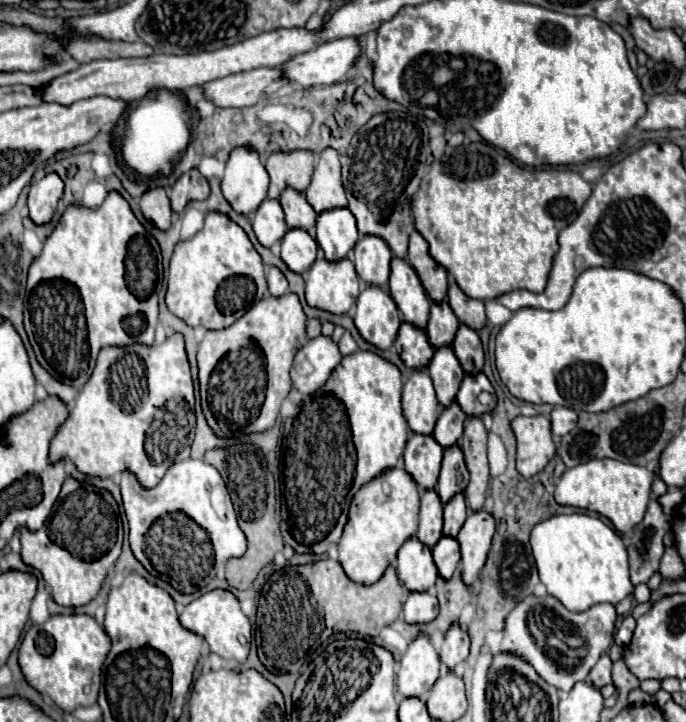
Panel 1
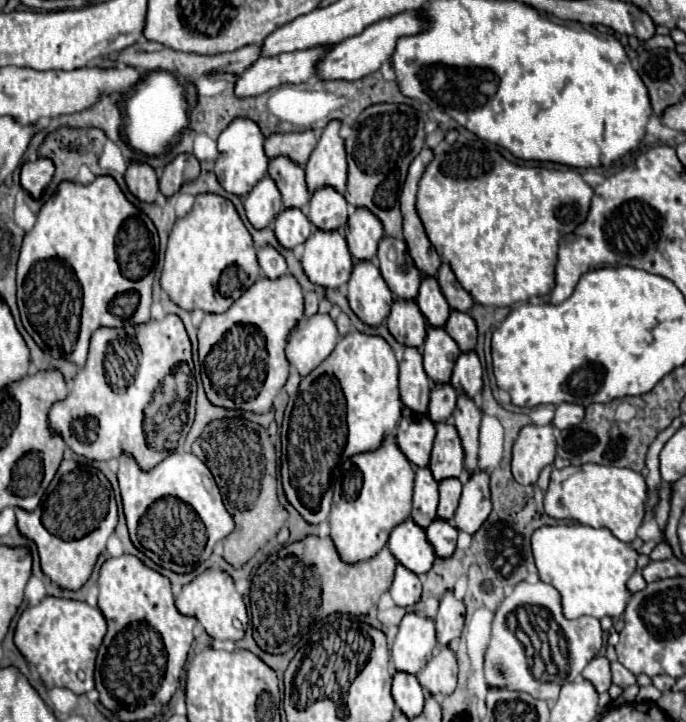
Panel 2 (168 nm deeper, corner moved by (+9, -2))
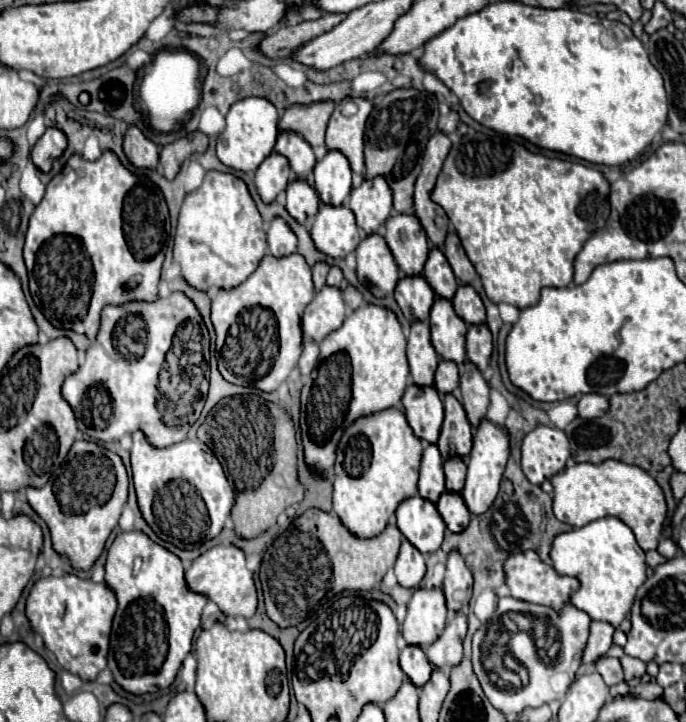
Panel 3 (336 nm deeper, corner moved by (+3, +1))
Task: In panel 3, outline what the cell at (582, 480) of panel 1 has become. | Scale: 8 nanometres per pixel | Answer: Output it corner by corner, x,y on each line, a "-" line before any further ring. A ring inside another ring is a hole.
605,460
601,464
583,462
567,466
563,472
555,474
551,478
551,484
555,490
553,514
557,516
557,520
581,528
593,520
615,516
633,530
637,544
645,552
657,548
667,506
659,484
643,468
619,460

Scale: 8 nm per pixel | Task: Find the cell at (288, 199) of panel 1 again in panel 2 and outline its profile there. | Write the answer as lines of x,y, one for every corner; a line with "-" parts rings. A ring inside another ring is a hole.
279,155
275,159
269,159
269,177
277,181
285,207
303,209
309,203
311,193
307,191
303,165
287,159
285,155

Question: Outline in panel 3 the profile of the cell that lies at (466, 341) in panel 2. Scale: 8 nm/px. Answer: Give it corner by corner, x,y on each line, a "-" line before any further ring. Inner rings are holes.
471,286
457,288
457,294
453,296
453,308
459,318
463,318
467,324
483,324
485,322
485,306
481,298
475,294

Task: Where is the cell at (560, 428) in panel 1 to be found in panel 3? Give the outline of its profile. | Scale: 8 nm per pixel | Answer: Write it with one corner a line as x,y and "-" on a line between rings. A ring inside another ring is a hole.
585,394
577,402
577,412
579,412
579,418
583,418
583,420
603,416
605,408
607,408
607,398
597,396
597,394

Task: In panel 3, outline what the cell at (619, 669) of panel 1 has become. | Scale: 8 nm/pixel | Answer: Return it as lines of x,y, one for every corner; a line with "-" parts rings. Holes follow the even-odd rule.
623,656
621,658
621,666
625,670
625,680
633,680
633,678
641,678
645,674
645,662
631,658
631,656

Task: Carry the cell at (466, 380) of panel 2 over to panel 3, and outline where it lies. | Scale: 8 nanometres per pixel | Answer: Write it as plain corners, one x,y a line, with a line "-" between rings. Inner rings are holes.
485,324
469,326
465,350
467,350
467,360
473,362
481,372
489,366
493,344
491,344
491,332

